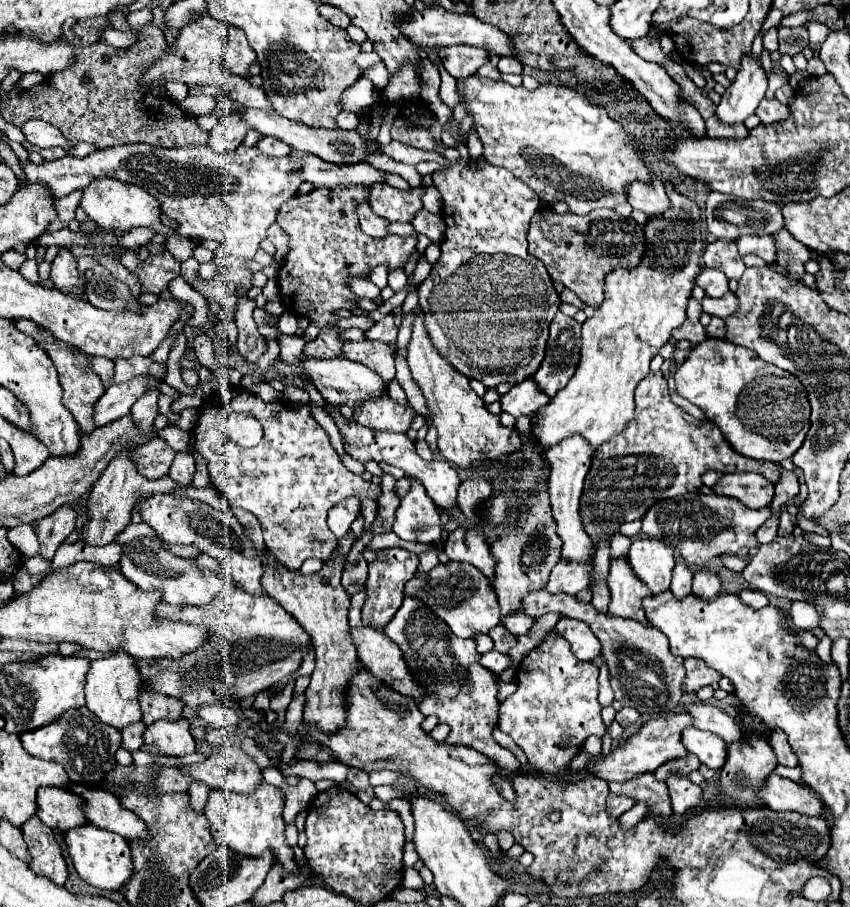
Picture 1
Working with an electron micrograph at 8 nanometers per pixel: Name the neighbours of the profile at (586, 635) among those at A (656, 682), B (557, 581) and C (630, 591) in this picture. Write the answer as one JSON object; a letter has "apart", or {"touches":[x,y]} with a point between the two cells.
{"A":{"touches":[589,628]},"B":"apart","C":"apart"}

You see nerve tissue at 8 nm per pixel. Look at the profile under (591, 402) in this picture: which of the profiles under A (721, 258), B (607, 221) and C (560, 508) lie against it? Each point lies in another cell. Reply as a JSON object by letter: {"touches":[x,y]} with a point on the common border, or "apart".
{"A":{"touches":[702,254]},"B":{"touches":[623,266]},"C":{"touches":[570,436]}}

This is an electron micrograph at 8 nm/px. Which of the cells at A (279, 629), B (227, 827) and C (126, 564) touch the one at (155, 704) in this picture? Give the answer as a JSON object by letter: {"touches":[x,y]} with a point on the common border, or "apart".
{"A":{"touches":[165,694]},"B":"apart","C":"apart"}

